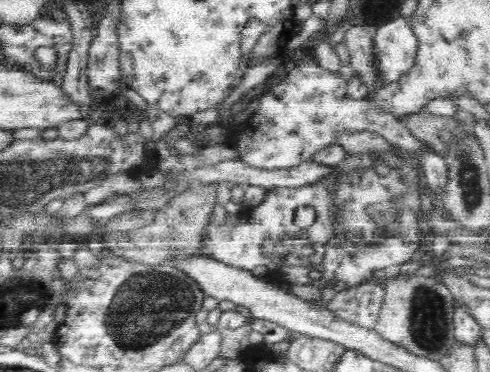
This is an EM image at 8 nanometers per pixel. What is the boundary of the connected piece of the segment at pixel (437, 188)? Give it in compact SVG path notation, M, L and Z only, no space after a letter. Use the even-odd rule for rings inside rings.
M305 59L297 65L287 68L287 74L281 83L273 85L271 91L260 98L260 104L250 121L254 121L254 130L238 140L237 149L241 154L241 161L252 166L258 166L266 170L272 168L292 168L299 164L308 162L318 150L326 145L332 145L336 140L338 130L365 130L383 136L390 144L398 146L398 149L413 154L419 159L420 167L423 169L423 178L429 184L430 193L438 205L443 205L443 198L448 194L448 181L450 180L450 169L447 160L436 155L422 144L420 139L412 136L406 127L398 121L398 118L390 112L380 108L372 98L352 100L346 97L347 81L339 72L327 72L317 63Z

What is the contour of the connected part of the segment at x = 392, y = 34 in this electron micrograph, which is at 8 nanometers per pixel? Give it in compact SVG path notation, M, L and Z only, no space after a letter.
M400 15L378 28L375 36L378 67L384 82L396 82L417 64L419 38L408 17Z

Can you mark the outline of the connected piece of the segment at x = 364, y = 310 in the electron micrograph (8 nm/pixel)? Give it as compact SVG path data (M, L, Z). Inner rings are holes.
M366 281L338 292L324 306L344 322L374 331L385 296L383 285Z

